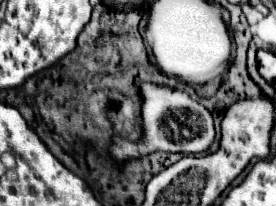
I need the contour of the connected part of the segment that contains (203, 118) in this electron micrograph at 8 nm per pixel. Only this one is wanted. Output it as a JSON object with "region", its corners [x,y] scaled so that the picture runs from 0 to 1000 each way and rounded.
{"region":[[[514,408],[514,583],[522,583],[522,660],[507,689],[471,689],[457,670],[413,670],[413,709],[399,718],[399,748],[420,786],[449,786],[471,767],[507,767],[522,748],[543,748],[558,728],[587,738],[674,738],[674,748],[717,748],[768,709],[783,670],[775,631],[775,573],[768,544],[746,534],[725,495],[696,485],[674,447],[565,417],[565,408]]]}

